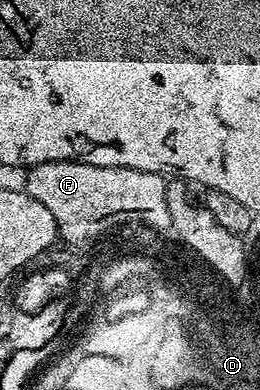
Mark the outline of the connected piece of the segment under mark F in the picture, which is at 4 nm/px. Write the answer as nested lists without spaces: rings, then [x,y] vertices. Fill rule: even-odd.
[[[52,161],[34,165],[26,173],[29,174],[25,177],[25,185],[23,184],[24,192],[29,193],[31,199],[39,199],[39,203],[43,203],[43,207],[47,207],[47,211],[51,211],[59,235],[67,235],[67,209],[83,209],[83,205],[103,205],[107,209],[133,207],[133,199],[137,199],[137,197],[133,197],[133,193],[135,195],[143,193],[143,197],[147,197],[153,193],[153,187],[159,189],[159,180],[153,179],[151,171],[139,171],[131,167],[95,167],[78,161]]]

